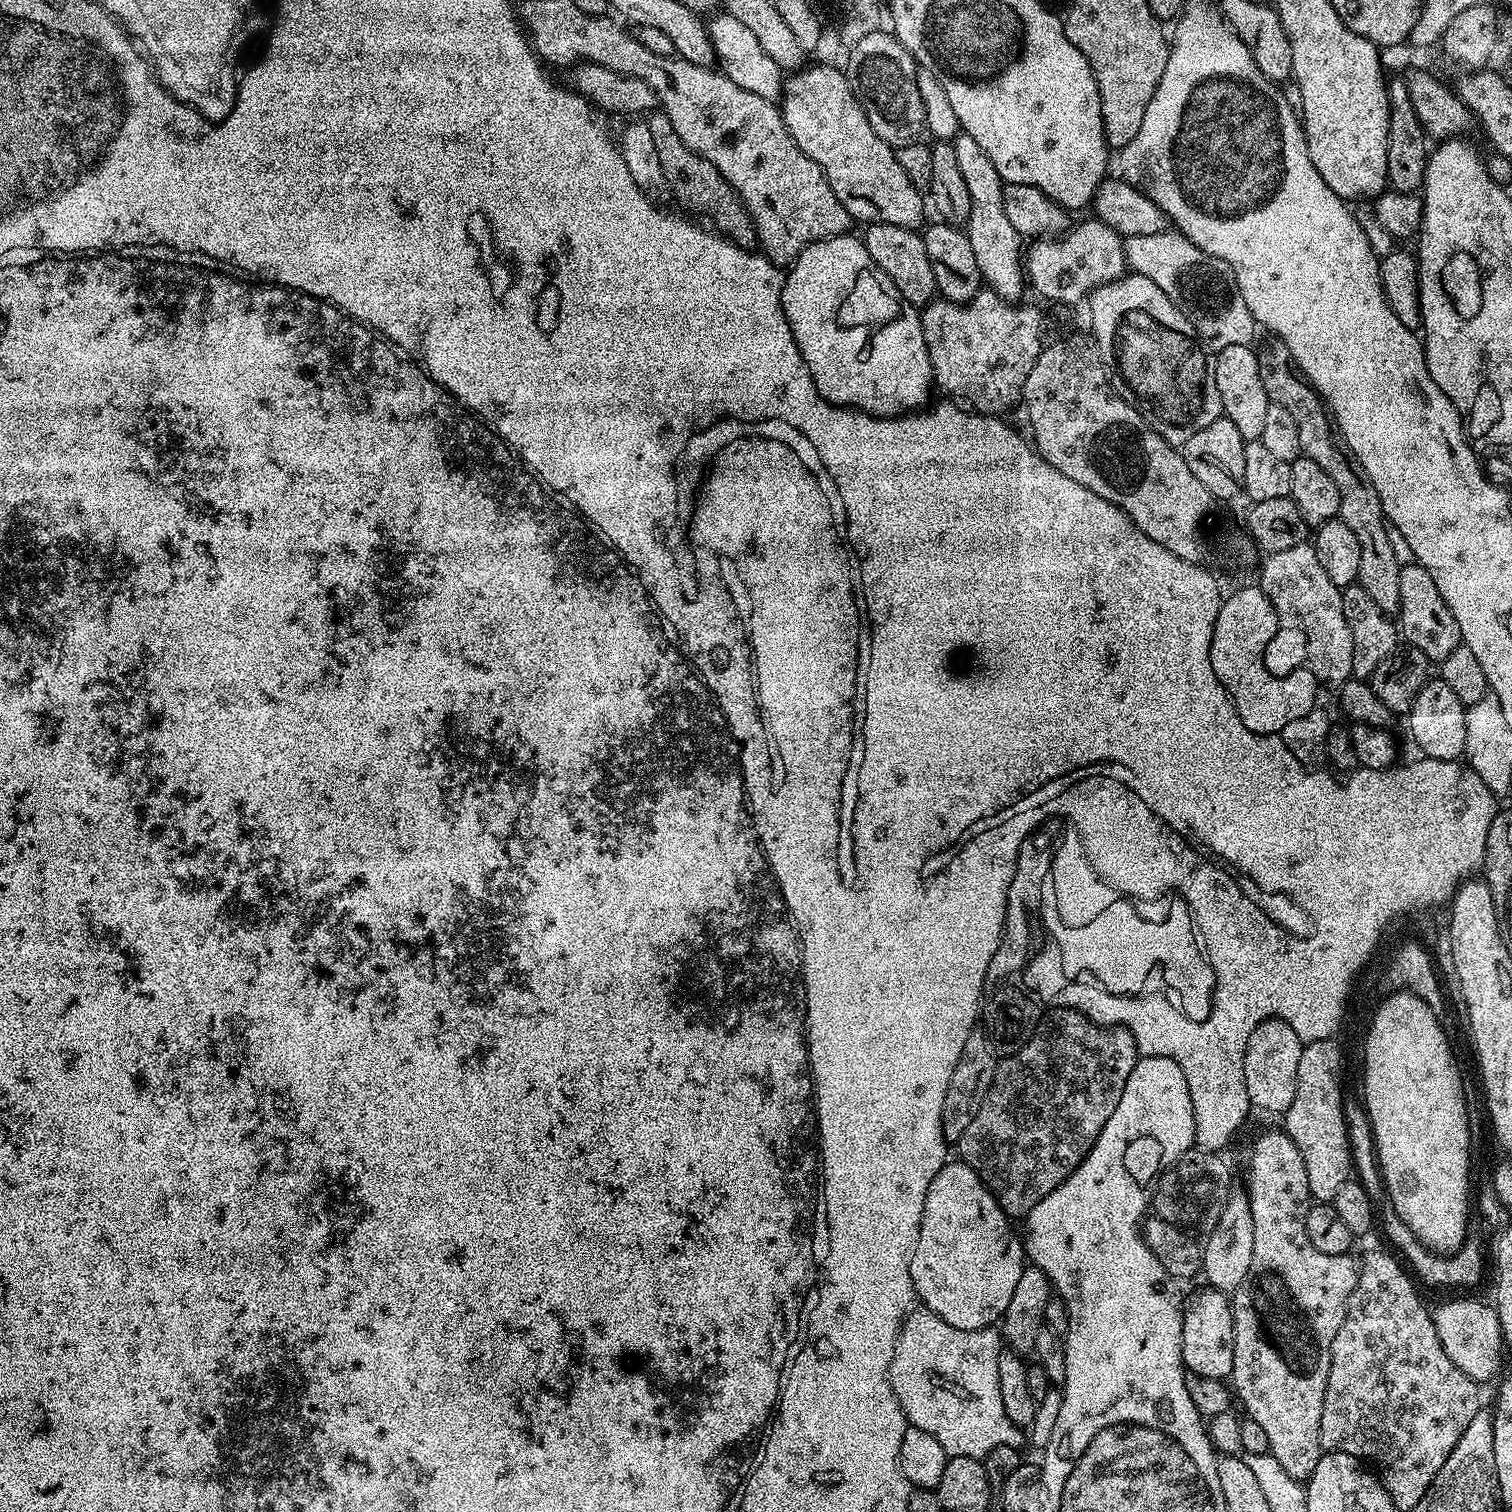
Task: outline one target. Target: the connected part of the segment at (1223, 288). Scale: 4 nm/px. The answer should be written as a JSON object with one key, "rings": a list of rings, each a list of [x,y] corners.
{"rings":[[[1175,230],[1126,236],[1123,241],[1127,267],[1137,276],[1150,278],[1170,302],[1184,311],[1201,340],[1216,350],[1253,343],[1257,322],[1250,314],[1250,306],[1246,306],[1246,298],[1242,298],[1242,290],[1238,290],[1234,270],[1222,258],[1206,254]]]}

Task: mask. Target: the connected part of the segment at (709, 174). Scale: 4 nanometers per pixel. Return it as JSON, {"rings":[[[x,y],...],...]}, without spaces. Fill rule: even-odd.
{"rings":[[[653,111],[646,121],[671,198],[673,196],[685,208],[685,210],[683,209],[685,213],[695,214],[697,217],[705,216],[705,218],[700,218],[707,221],[721,236],[728,237],[729,240],[733,240],[735,244],[743,248],[752,248],[757,243],[752,219],[740,197],[726,182],[726,178],[722,178],[722,174],[718,174],[718,170],[707,158],[690,150],[690,146],[686,146],[686,142],[682,142],[682,138],[678,138],[678,130],[674,130],[674,126],[670,126],[670,118],[666,118],[664,111]]]}

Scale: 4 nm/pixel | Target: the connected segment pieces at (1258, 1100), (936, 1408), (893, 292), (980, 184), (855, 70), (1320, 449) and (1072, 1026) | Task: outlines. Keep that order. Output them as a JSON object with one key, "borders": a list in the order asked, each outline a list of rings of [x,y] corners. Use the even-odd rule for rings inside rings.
{"borders":[[[[1264,1020],[1250,1034],[1250,1042],[1246,1042],[1246,1058],[1244,1059],[1244,1073],[1246,1074],[1246,1094],[1249,1105],[1253,1109],[1261,1108],[1264,1112],[1283,1114],[1294,1102],[1294,1090],[1298,1078],[1298,1058],[1302,1058],[1305,1043],[1294,1034],[1294,1030],[1287,1020]]],[[[923,1306],[909,1312],[900,1326],[894,1358],[888,1371],[888,1380],[904,1411],[904,1419],[911,1427],[926,1430],[926,1434],[934,1434],[934,1438],[942,1442],[942,1450],[946,1450],[949,1457],[969,1456],[980,1460],[990,1454],[994,1446],[1019,1449],[1023,1440],[1025,1443],[1025,1433],[1024,1436],[1020,1433],[1023,1432],[1021,1425],[1010,1422],[1006,1406],[1002,1406],[1002,1390],[998,1390],[998,1358],[1001,1351],[1002,1336],[995,1327],[958,1330],[958,1326],[942,1322],[938,1314],[929,1312]]],[[[845,234],[843,236],[831,236],[825,240],[816,240],[804,247],[796,255],[784,277],[782,310],[786,314],[786,322],[790,322],[794,342],[810,370],[814,386],[823,400],[838,404],[842,408],[854,408],[857,412],[868,412],[872,416],[903,416],[923,409],[929,403],[928,395],[934,392],[934,381],[932,379],[932,367],[930,366],[930,354],[926,350],[926,342],[922,338],[920,312],[917,305],[906,302],[906,298],[902,298],[902,294],[898,294],[898,286],[894,286],[890,277],[876,265],[874,258],[870,258],[863,239],[856,237],[855,240],[852,234]]],[[[960,134],[951,143],[958,157],[958,166],[962,169],[962,178],[970,190],[970,218],[966,231],[974,250],[974,259],[978,262],[980,279],[1004,300],[1019,301],[1026,289],[1026,269],[1022,244],[1020,248],[1022,237],[1018,230],[1014,230],[1014,226],[1010,226],[1010,218],[1006,218],[1006,206],[1002,206],[1005,183],[998,170],[994,170],[994,162],[990,162],[986,150],[982,150],[974,138]]],[[[877,30],[874,34],[866,34],[862,42],[851,45],[846,71],[848,84],[860,101],[870,126],[874,126],[874,134],[887,144],[899,146],[915,141],[924,128],[924,103],[916,81],[917,71],[916,59],[891,31]]],[[[1268,338],[1264,345],[1256,348],[1258,358],[1258,375],[1262,378],[1262,386],[1266,386],[1266,394],[1273,404],[1286,406],[1294,423],[1298,425],[1298,442],[1303,455],[1309,456],[1326,474],[1330,474],[1334,486],[1338,486],[1340,499],[1339,520],[1346,522],[1358,538],[1358,550],[1362,555],[1358,562],[1358,582],[1366,594],[1370,594],[1374,606],[1389,614],[1400,611],[1400,569],[1402,560],[1396,557],[1396,548],[1392,545],[1393,533],[1386,523],[1382,510],[1382,502],[1378,498],[1378,490],[1374,490],[1374,482],[1370,482],[1370,474],[1362,470],[1362,462],[1354,458],[1354,454],[1340,437],[1340,431],[1328,411],[1324,400],[1316,389],[1304,379],[1296,366],[1296,359],[1290,354],[1286,342],[1279,338]]],[[[1060,1006],[1042,1025],[1039,1035],[1030,1040],[1018,1060],[1008,1060],[997,1072],[989,1096],[982,1102],[980,1117],[956,1142],[963,1163],[978,1173],[1003,1212],[1014,1220],[1026,1218],[1042,1198],[1082,1163],[1119,1103],[1116,1096],[1088,1096],[1092,1088],[1084,1088],[1084,1076],[1088,1072],[1080,1068],[1080,1060],[1084,1060],[1084,1044],[1088,1044],[1088,1032],[1092,1032],[1095,1023],[1083,1012]]]]}

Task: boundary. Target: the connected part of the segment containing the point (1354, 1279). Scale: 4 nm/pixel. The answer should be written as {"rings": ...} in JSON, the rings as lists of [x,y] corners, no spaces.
{"rings":[[[1260,1132],[1248,1148],[1248,1188],[1250,1214],[1254,1222],[1254,1254],[1250,1270],[1240,1283],[1232,1301],[1234,1318],[1234,1366],[1230,1377],[1237,1401],[1244,1403],[1247,1415],[1270,1438],[1270,1453],[1290,1478],[1307,1481],[1322,1455],[1320,1423],[1326,1382],[1330,1374],[1330,1346],[1334,1334],[1342,1326],[1348,1309],[1348,1299],[1358,1282],[1357,1261],[1351,1255],[1335,1256],[1314,1250],[1306,1232],[1306,1214],[1310,1207],[1306,1162],[1298,1154],[1298,1146],[1287,1132]]]}

